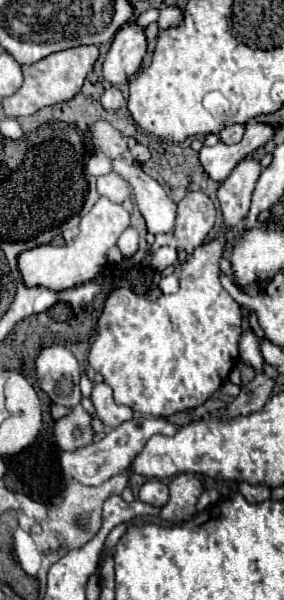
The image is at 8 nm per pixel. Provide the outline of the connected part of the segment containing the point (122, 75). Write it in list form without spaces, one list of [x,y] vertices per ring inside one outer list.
[[[136,21],[126,23],[114,37],[110,51],[104,59],[104,79],[112,85],[128,81],[130,75],[134,75],[142,59],[146,55],[146,33],[144,27],[140,27]]]

